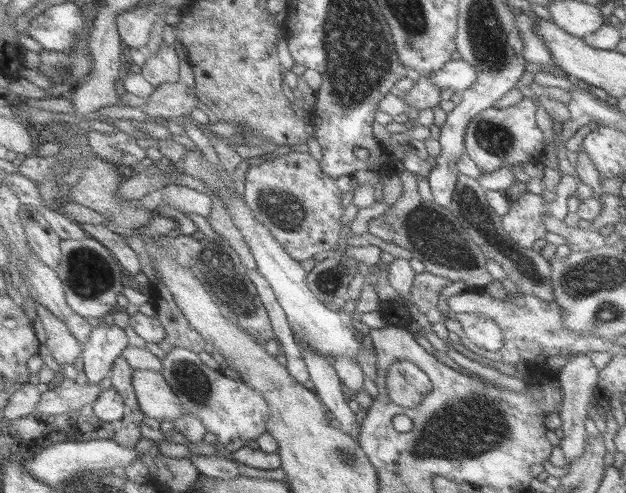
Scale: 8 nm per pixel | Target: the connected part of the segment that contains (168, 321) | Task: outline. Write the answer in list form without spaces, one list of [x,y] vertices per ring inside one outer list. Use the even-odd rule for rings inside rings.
[[[156,275],[157,285],[149,286],[149,302],[156,310],[157,318],[166,329],[167,337],[158,343],[146,343],[156,357],[165,358],[174,348],[188,348],[196,353],[203,352],[207,340],[191,326],[189,320],[183,316],[178,308],[169,287]]]

